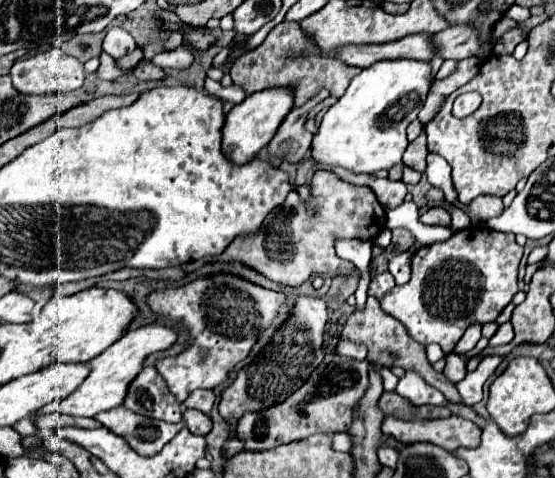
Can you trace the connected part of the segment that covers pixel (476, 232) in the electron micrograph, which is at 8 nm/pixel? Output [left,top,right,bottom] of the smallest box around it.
[380,228,522,354]

